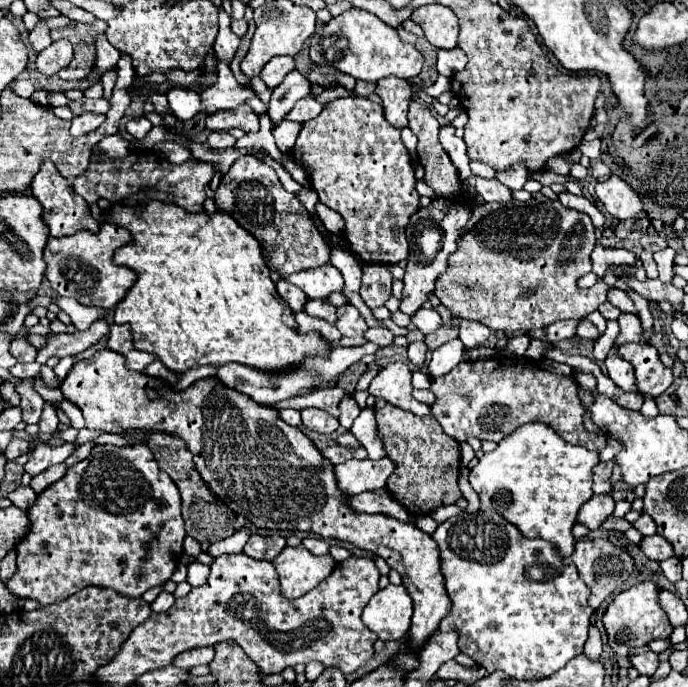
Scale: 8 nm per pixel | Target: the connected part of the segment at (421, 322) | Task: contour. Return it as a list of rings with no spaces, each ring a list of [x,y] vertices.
[[[420,309],[420,311],[416,311],[414,315],[412,315],[412,323],[424,333],[424,335],[428,335],[428,333],[432,333],[432,331],[436,331],[440,325],[442,325],[442,319],[440,319],[440,315],[438,315],[438,311],[434,311],[434,309]]]

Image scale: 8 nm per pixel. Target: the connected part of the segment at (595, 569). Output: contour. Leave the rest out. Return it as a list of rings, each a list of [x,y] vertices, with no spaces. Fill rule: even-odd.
[[[580,539],[580,541],[576,541],[574,553],[570,557],[566,557],[566,563],[568,561],[572,561],[578,567],[582,581],[592,591],[592,595],[588,599],[592,609],[598,609],[600,603],[606,601],[612,593],[616,593],[634,573],[634,559],[630,557],[630,553],[624,549],[618,549],[608,539]]]

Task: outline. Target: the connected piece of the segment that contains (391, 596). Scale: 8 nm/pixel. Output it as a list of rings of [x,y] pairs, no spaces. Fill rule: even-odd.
[[[388,585],[364,607],[362,621],[380,641],[402,639],[410,629],[412,599],[402,585]]]

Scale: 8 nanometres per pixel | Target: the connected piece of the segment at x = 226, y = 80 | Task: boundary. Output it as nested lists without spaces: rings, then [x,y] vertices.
[[[218,61],[216,75],[218,75],[216,83],[212,87],[206,87],[204,91],[200,91],[202,111],[214,113],[214,111],[222,111],[222,109],[234,109],[234,107],[242,105],[248,97],[254,97],[252,89],[240,87],[236,83],[228,63]]]

